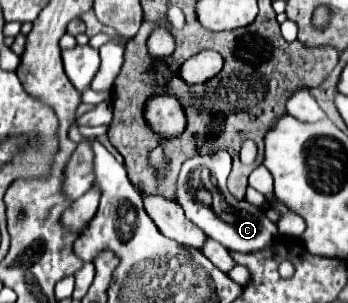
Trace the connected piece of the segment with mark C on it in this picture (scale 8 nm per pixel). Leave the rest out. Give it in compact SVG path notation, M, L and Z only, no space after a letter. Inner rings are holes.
M217 151L217 153L209 153L209 155L195 155L191 159L187 159L179 171L179 177L177 177L177 191L175 191L175 203L179 203L185 211L185 217L195 223L207 237L215 239L217 243L221 243L223 247L227 247L229 251L259 251L263 249L265 245L269 245L269 241L273 241L277 237L277 227L275 223L271 223L265 213L247 203L247 201L237 201L229 191L227 191L227 178L232 168L232 158L227 151ZM201 171L209 171L211 175L211 183L215 185L215 189L219 189L221 197L225 199L225 203L229 205L227 211L223 213L215 213L215 209L211 207L211 203L203 203L199 199L199 183L195 181L197 179L197 173Z

